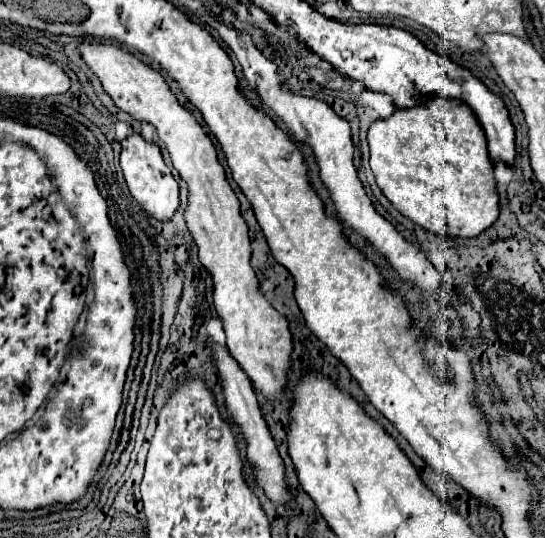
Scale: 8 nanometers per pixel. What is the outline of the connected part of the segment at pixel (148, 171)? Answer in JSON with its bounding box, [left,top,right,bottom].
[121,133,179,221]

